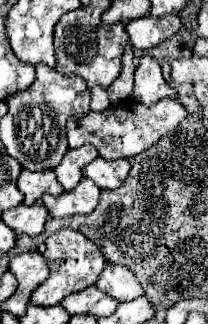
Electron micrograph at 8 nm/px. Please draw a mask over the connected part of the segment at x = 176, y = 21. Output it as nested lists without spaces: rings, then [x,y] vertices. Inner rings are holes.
[[[164,16],[164,18],[140,18],[126,24],[126,32],[134,48],[148,50],[154,48],[174,34],[178,34],[182,22],[178,16]]]

